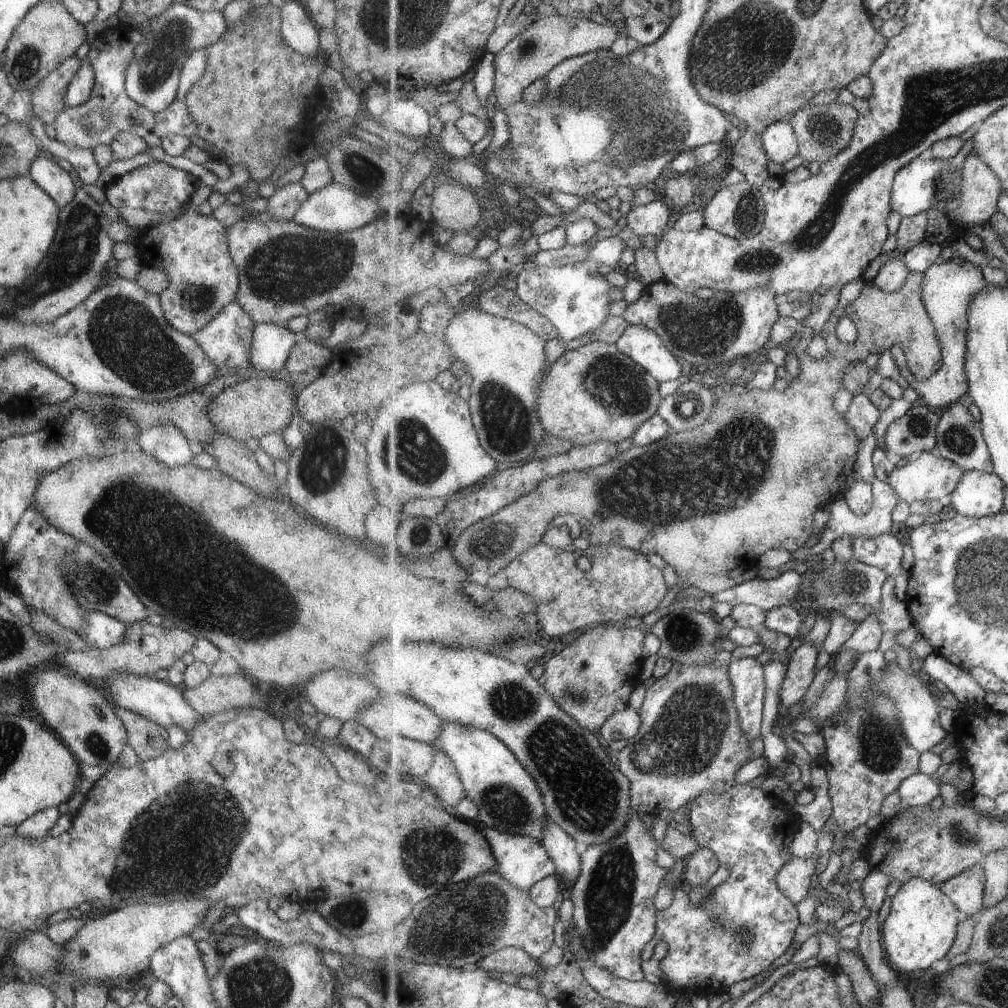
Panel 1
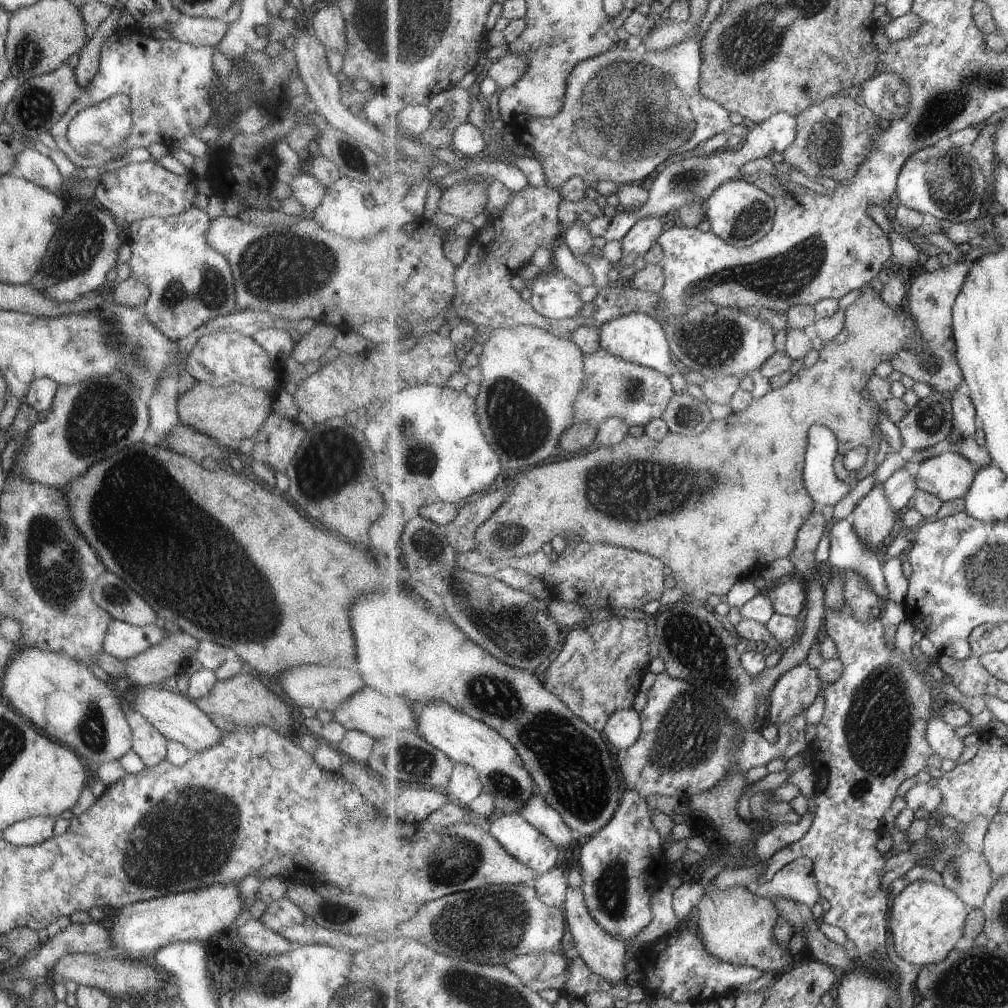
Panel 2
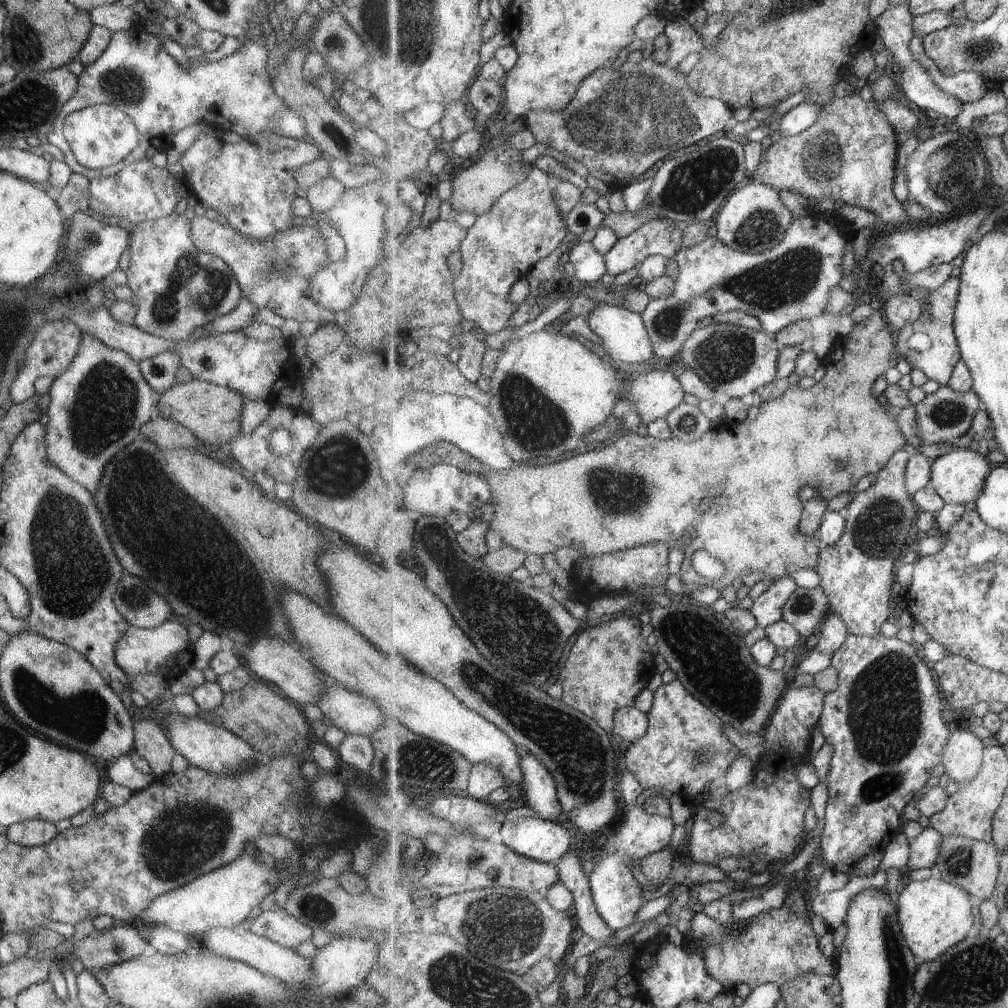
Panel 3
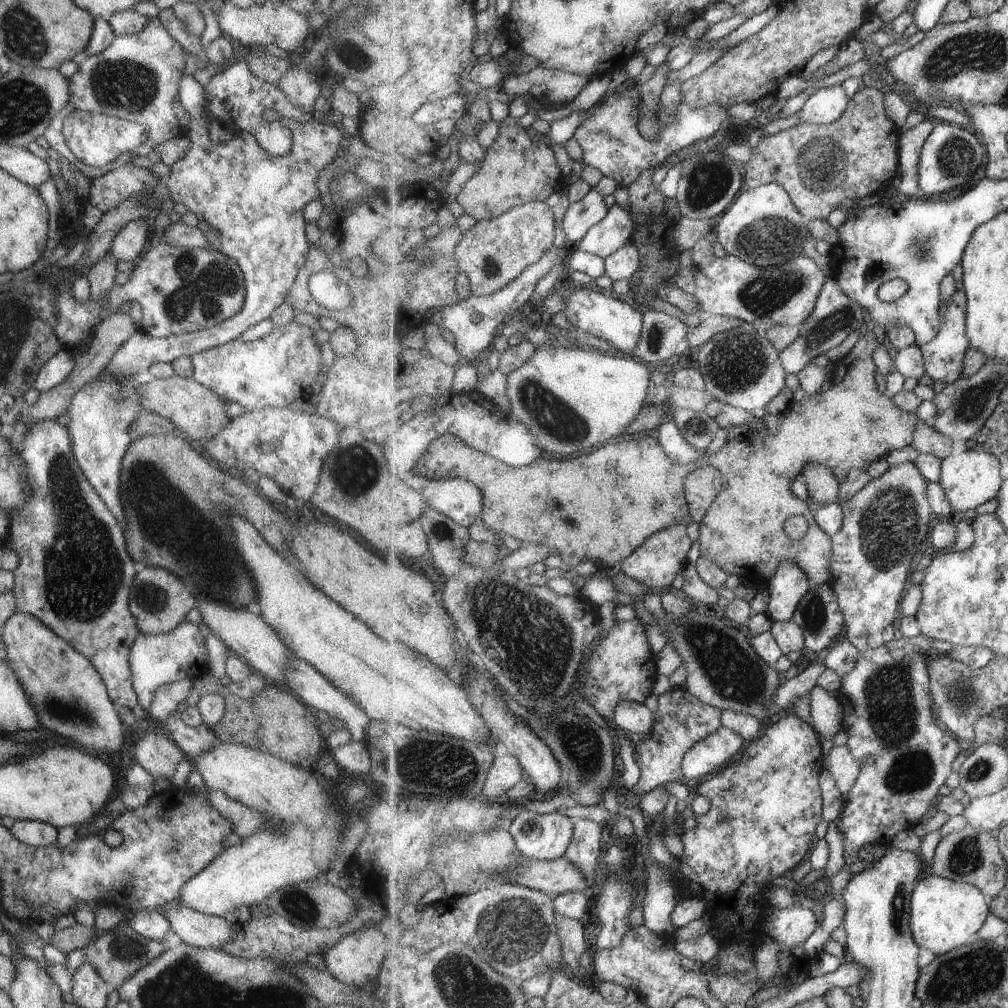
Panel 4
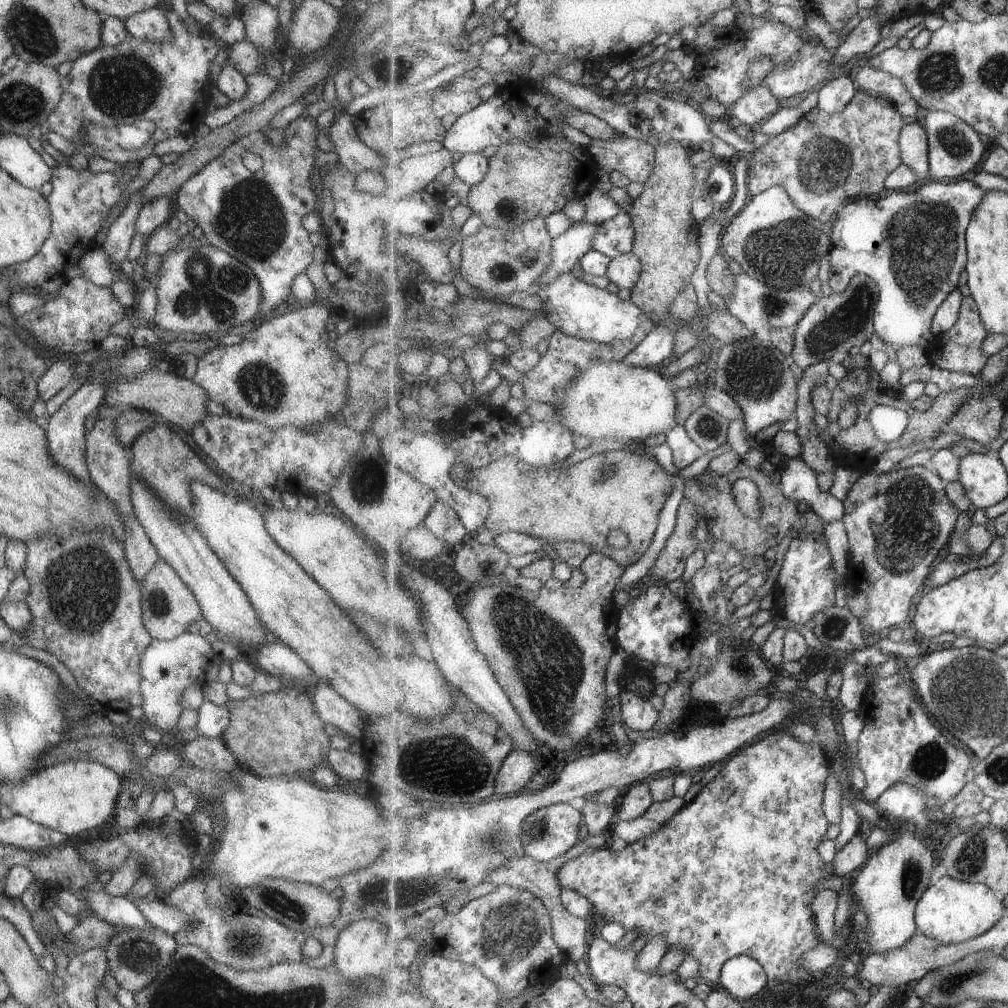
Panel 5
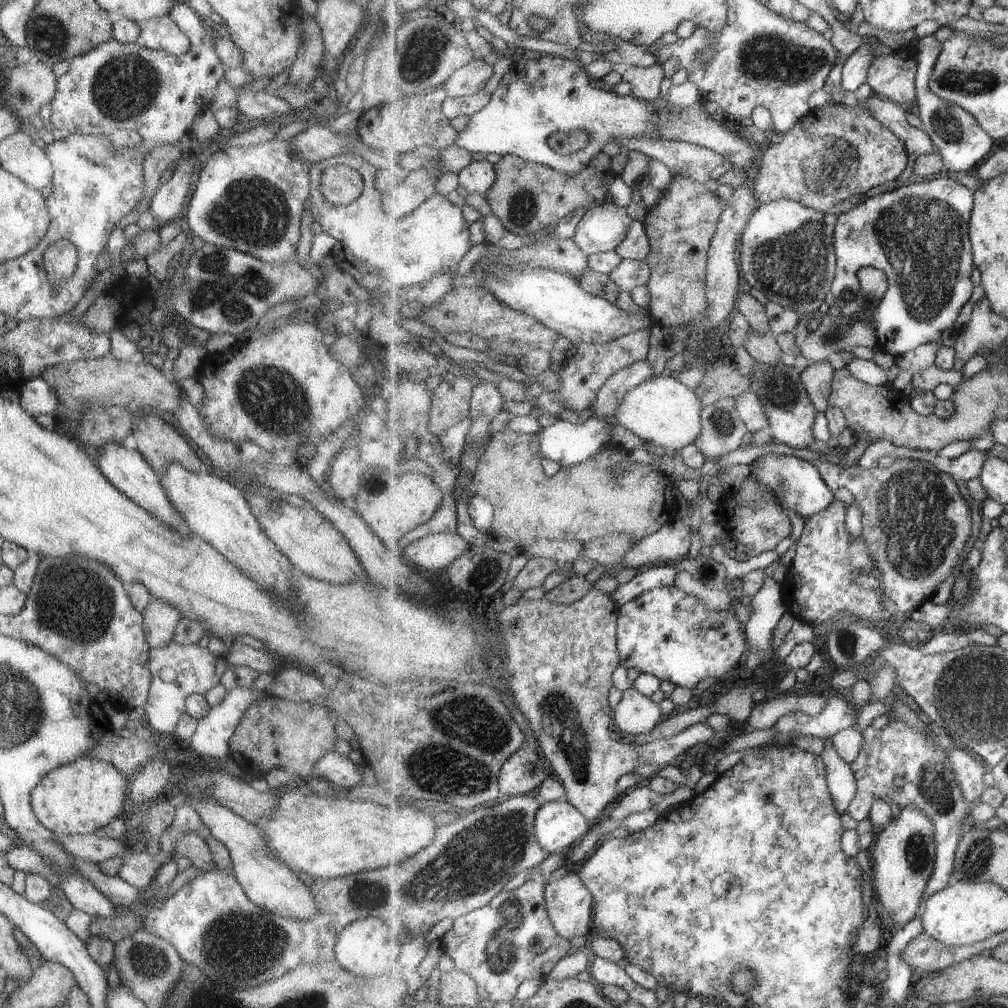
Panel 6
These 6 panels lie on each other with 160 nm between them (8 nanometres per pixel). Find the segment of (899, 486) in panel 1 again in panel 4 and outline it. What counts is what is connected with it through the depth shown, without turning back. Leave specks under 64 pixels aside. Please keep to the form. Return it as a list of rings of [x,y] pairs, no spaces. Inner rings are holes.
[[[976,448],[965,450],[957,456],[949,456],[941,462],[941,480],[939,483],[951,502],[955,513],[958,515],[967,510],[975,510],[983,506],[985,502],[997,498],[1001,486],[1003,486],[1003,476],[1001,476],[1001,462],[997,456],[992,453],[985,453],[983,450]]]

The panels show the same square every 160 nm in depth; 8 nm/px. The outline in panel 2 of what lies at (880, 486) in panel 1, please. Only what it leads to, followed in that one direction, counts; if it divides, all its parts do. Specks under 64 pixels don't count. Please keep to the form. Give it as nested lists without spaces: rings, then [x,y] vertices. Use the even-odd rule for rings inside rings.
[[[905,461],[905,464],[889,480],[882,482],[887,500],[889,504],[893,504],[893,508],[904,511],[911,506],[914,494],[918,490],[914,477],[915,467],[909,461]]]

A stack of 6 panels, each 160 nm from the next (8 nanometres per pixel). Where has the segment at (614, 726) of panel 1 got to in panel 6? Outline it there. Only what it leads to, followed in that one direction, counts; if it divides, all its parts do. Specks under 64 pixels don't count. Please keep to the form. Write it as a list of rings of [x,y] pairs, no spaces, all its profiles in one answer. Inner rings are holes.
[[[634,687],[622,694],[622,699],[613,712],[613,721],[624,739],[636,737],[638,734],[648,735],[665,718],[659,704],[655,704],[651,698]]]

